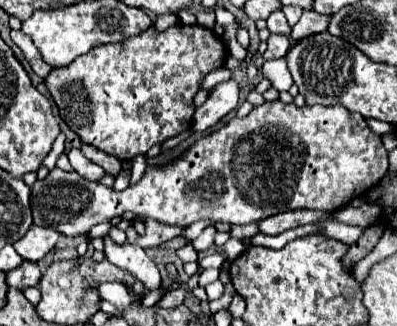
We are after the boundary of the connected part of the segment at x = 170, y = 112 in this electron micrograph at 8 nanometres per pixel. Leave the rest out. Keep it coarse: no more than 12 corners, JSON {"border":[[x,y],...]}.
{"border":[[201,25],[45,77],[87,145],[131,161],[191,127],[227,47]]}

